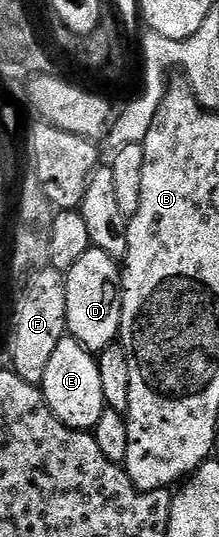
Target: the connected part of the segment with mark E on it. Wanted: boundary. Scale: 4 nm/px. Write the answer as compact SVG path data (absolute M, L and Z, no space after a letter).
M66 337L59 341L55 354L51 356L51 365L47 365L47 373L43 373L43 381L39 384L42 395L45 396L47 405L63 425L67 425L73 431L92 432L96 428L99 417L107 409L103 397L103 377L99 377L98 356L89 351L81 342L72 337Z

